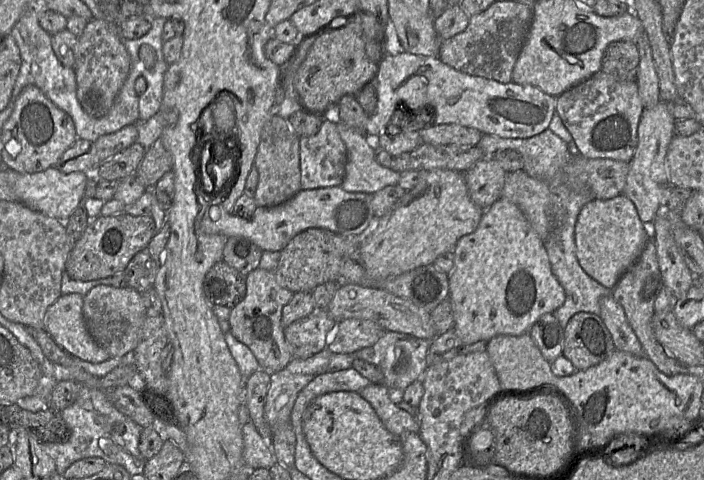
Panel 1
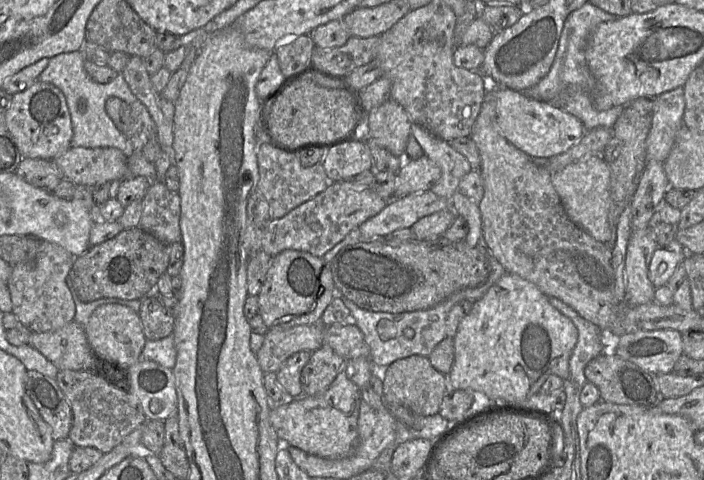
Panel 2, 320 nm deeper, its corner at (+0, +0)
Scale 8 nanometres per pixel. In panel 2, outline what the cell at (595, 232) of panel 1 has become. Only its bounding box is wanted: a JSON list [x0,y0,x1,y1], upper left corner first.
[648,240,687,287]

